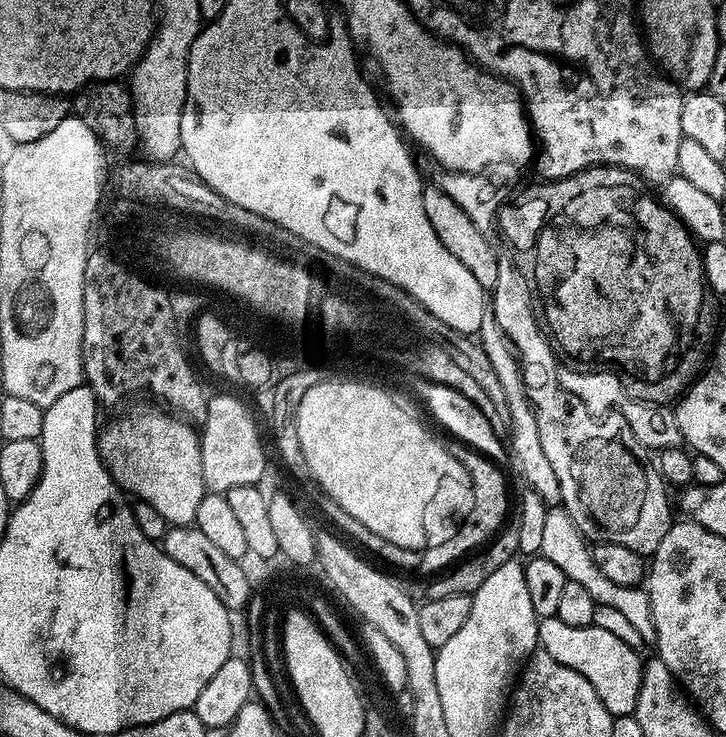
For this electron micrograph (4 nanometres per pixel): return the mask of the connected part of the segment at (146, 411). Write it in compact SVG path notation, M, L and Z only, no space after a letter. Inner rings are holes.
M132 408L114 417L105 428L103 425L99 429L96 449L108 473L125 493L133 492L137 501L154 506L169 525L195 525L198 502L202 502L206 491L201 433L179 420L176 417L179 415L160 408Z

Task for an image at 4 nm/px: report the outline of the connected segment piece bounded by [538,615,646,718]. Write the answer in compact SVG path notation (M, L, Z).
M556 615L545 616L540 620L538 644L543 652L550 654L550 658L582 674L582 678L594 686L602 706L606 706L612 717L635 713L640 682L646 675L645 669L640 669L641 653L637 649L631 648L608 630L595 626L566 626L566 622L559 620Z

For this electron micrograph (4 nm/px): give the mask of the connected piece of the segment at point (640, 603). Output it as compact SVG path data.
M559 506L547 509L539 555L554 562L554 566L558 566L558 570L562 570L562 574L566 574L568 580L578 582L578 586L585 588L590 598L596 600L597 605L618 610L638 630L645 645L655 645L656 627L647 591L643 587L618 586L618 582L606 578L606 574L594 562L588 537L582 534L582 530L578 530L578 522L570 518L567 508Z

